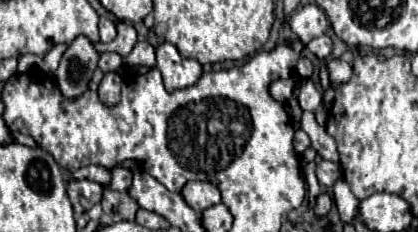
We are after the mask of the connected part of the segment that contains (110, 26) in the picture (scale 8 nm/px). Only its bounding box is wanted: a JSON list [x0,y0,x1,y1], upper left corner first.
[99,16,117,42]

